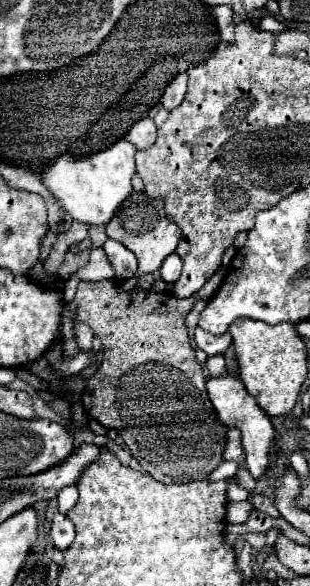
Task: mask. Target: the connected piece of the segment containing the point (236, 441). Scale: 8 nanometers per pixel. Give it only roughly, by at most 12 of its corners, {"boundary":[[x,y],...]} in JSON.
{"boundary":[[228,430],[224,460],[244,464],[240,434]]}

